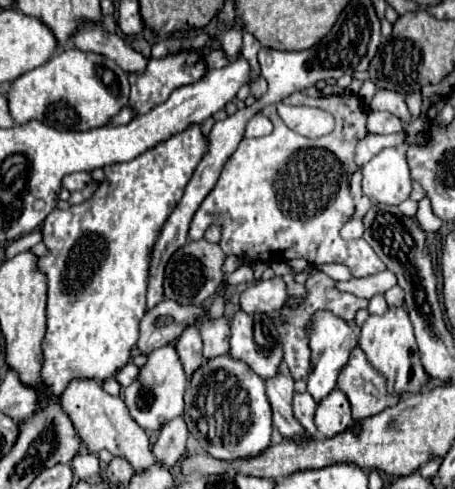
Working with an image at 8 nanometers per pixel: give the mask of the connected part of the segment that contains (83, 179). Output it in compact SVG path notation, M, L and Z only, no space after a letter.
M71 173L71 175L67 175L67 177L63 179L63 187L73 193L73 191L83 189L89 181L93 181L91 173Z

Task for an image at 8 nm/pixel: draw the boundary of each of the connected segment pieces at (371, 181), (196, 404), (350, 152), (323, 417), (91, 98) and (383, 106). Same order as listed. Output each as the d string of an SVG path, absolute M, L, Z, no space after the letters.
M383 149L363 167L363 193L379 203L399 205L411 193L411 175L405 153Z
M229 355L205 361L191 377L185 391L185 423L199 445L219 461L253 459L269 449L273 411L265 381Z
M291 93L291 97L283 99L285 105L309 105L319 107L333 115L335 129L321 139L307 139L295 131L291 131L279 117L277 109L269 105L269 119L273 121L273 133L259 139L243 139L235 153L227 159L217 185L205 197L201 207L197 209L189 239L203 239L205 231L211 225L221 227L221 247L227 255L237 255L245 263L271 263L271 261L289 261L297 257L305 257L309 263L343 263L351 269L353 277L369 277L387 267L375 255L375 251L367 245L367 241L345 241L339 231L349 221L355 211L353 199L349 195L349 179L355 171L355 145L361 137L367 135L365 119L367 107L357 95L331 95L331 97L307 97L305 93Z
M339 389L331 393L331 397L325 397L315 411L315 425L319 427L319 433L325 437L335 437L347 429L359 427L357 421L351 417L351 405Z
M77 47L55 53L45 65L21 75L11 83L9 109L15 123L43 121L59 131L91 131L109 125L111 119L129 103L127 73L115 61L83 53Z
M377 91L371 105L371 109L377 109L377 111L389 111L393 113L395 117L399 117L403 123L409 123L411 121L411 113L409 113L409 107L405 103L405 97L399 95L399 93L391 93L391 91Z

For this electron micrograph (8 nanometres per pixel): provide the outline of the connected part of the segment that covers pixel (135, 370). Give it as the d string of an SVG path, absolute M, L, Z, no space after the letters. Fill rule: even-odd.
M127 363L127 365L117 373L117 381L119 381L123 387L131 385L137 377L139 377L139 367L133 365L133 363Z

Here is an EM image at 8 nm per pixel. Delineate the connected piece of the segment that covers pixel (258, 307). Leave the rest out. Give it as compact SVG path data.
M273 277L269 281L259 281L251 287L247 287L241 293L239 307L247 315L257 315L257 313L273 313L275 309L281 309L285 303L287 291L285 291L285 281L281 277Z

